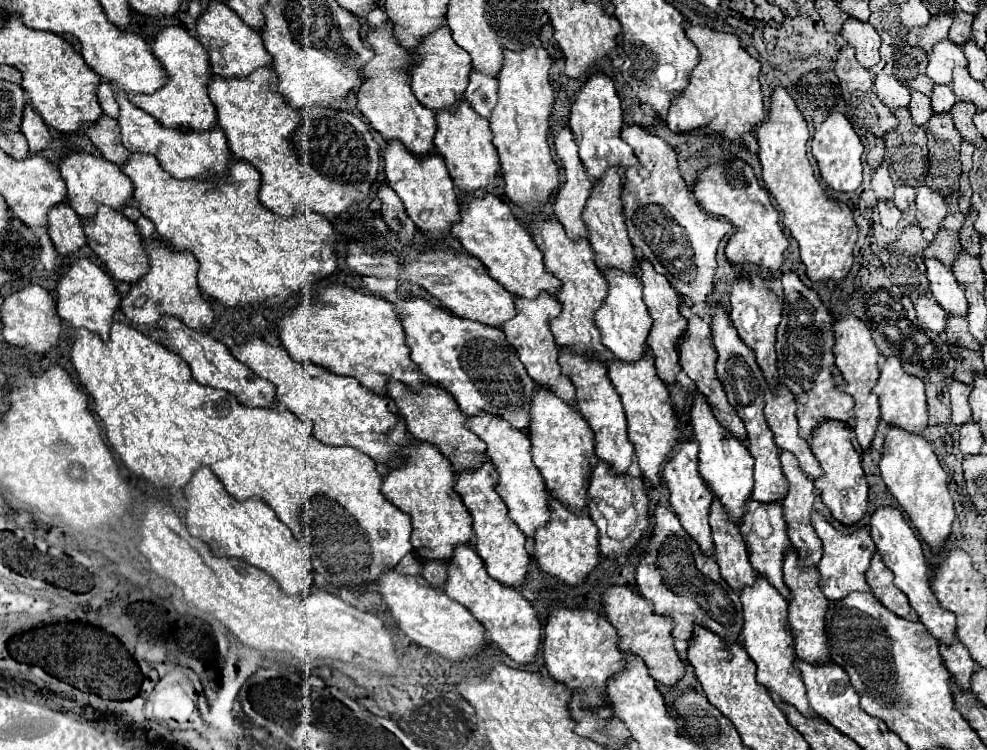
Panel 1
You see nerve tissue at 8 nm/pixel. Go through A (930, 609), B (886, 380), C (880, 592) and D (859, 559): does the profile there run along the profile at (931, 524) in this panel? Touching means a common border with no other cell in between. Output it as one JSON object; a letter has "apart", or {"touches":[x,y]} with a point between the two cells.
{"A":{"touches":[905,516]},"B":{"touches":[906,431]},"C":"apart","D":"apart"}

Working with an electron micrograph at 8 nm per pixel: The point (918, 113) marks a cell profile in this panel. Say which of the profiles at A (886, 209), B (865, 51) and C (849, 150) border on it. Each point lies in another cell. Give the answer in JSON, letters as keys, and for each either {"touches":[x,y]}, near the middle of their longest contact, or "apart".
{"A":"apart","B":"apart","C":"apart"}

